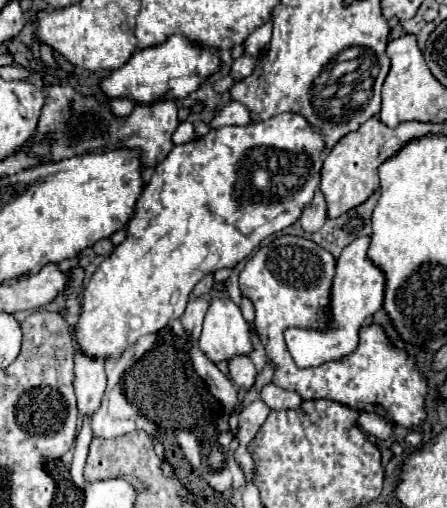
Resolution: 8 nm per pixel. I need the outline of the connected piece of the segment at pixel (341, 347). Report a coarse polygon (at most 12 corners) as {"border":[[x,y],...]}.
{"border":[[370,237],[338,257],[326,329],[290,327],[298,369],[352,355],[382,307]]}

